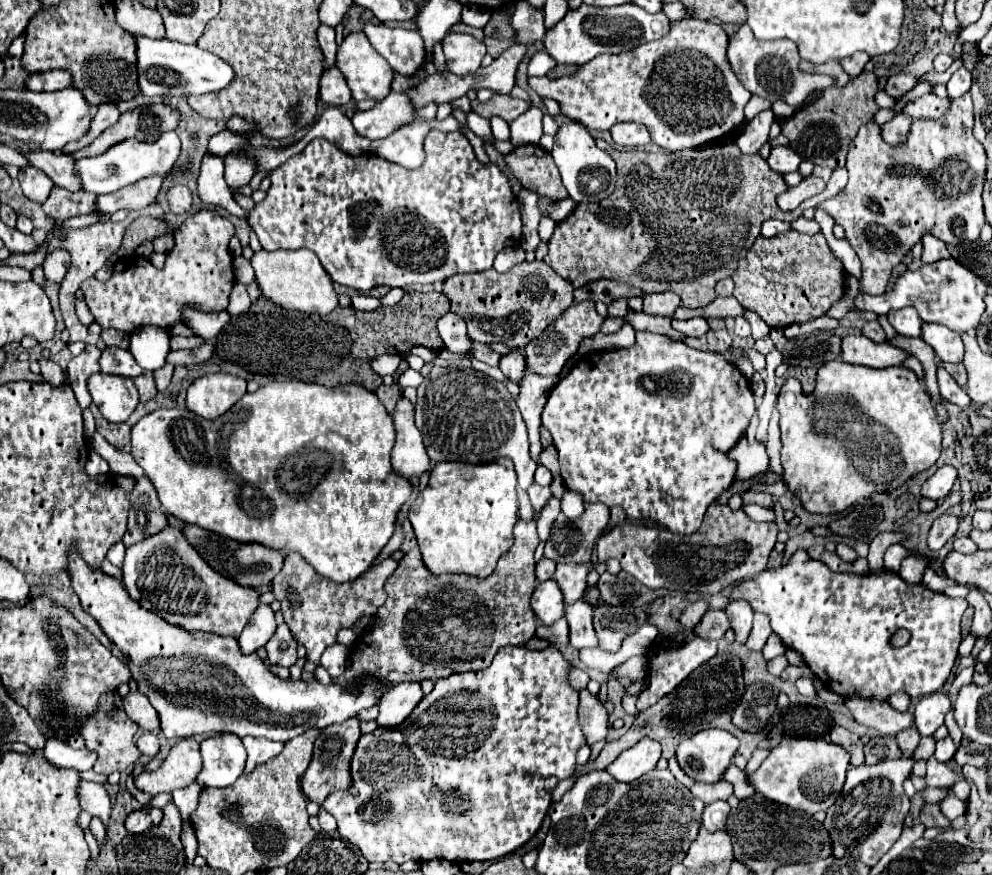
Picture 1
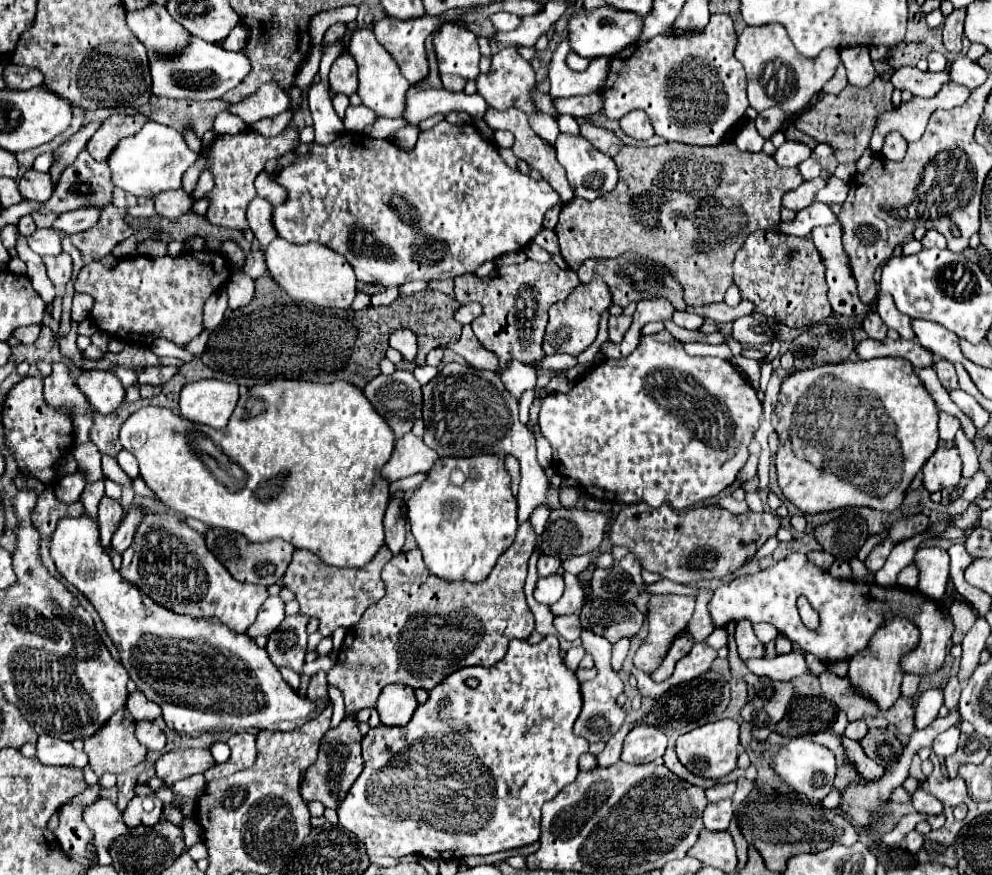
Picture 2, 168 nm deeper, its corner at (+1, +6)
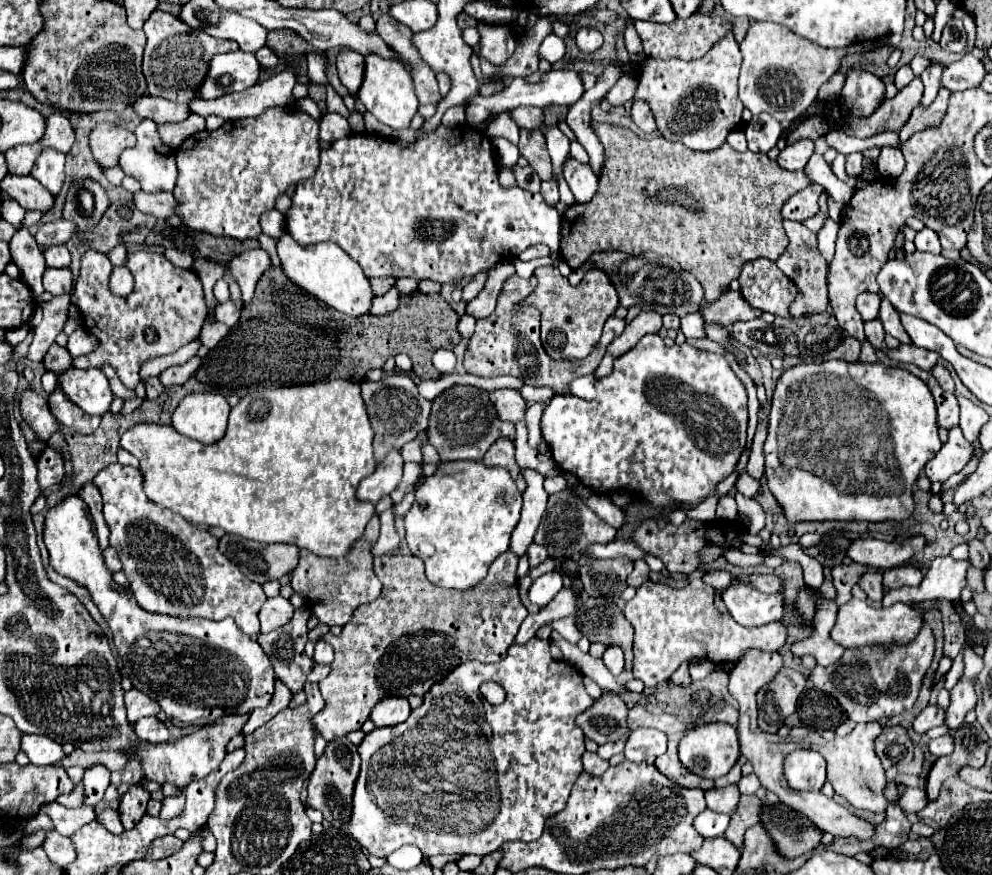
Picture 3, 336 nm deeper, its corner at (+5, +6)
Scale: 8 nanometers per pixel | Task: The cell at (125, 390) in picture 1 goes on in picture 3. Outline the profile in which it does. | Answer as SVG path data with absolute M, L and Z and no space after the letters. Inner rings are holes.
M69 368L59 374L59 388L73 404L89 414L105 414L113 400L109 380L101 368Z

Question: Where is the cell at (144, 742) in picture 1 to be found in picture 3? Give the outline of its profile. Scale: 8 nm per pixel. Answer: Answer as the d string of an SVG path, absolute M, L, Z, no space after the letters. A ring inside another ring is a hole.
M151 716L151 718L141 718L135 722L135 734L143 740L143 742L151 742L151 744L163 744L169 740L169 730L167 726Z

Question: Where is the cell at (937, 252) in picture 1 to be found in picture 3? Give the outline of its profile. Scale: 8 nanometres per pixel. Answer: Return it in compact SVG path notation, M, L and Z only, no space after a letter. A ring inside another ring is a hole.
M923 228L921 232L917 232L915 236L915 248L917 250L925 250L925 252L941 252L941 244L939 244L939 236L931 230L931 228Z

